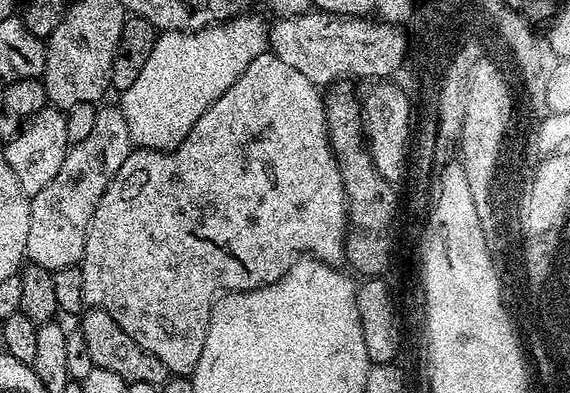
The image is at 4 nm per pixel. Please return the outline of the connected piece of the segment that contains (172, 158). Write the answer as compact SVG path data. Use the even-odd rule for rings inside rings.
M265 53L254 57L254 61L246 65L242 77L238 77L238 81L234 81L234 85L230 85L230 89L226 89L226 93L222 93L222 97L218 97L218 101L214 101L214 105L210 105L210 109L206 109L202 117L198 117L194 129L190 129L187 137L173 151L133 149L126 161L122 161L122 169L114 173L106 193L102 193L102 201L98 201L86 233L84 258L78 264L82 273L84 302L88 307L97 307L110 313L110 317L114 317L114 321L118 321L118 325L122 325L122 329L126 329L126 333L130 333L130 337L138 341L140 348L158 357L158 361L162 361L162 365L166 365L173 376L191 376L192 370L198 365L198 357L202 357L202 345L206 345L210 313L221 295L234 291L253 291L276 283L301 257L321 259L323 263L333 265L345 262L347 201L342 173L328 140L325 96L322 91L320 95L320 91L317 84L302 77L302 73L286 65L286 61L278 61L276 55Z

